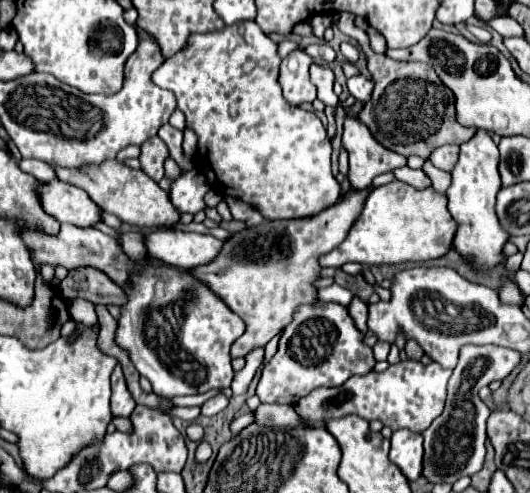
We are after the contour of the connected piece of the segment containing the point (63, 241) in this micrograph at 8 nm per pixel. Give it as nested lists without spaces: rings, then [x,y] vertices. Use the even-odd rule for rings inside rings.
[[[61,225],[61,231],[57,237],[53,235],[43,235],[37,233],[33,229],[27,229],[21,233],[27,249],[31,251],[33,259],[43,265],[43,263],[51,263],[51,265],[65,265],[67,269],[75,269],[75,265],[95,265],[95,269],[103,269],[103,273],[107,273],[117,285],[127,285],[129,275],[131,275],[131,267],[139,267],[135,263],[131,263],[131,259],[127,259],[127,255],[119,249],[117,241],[111,235],[105,235],[97,229],[81,229],[75,225]]]

